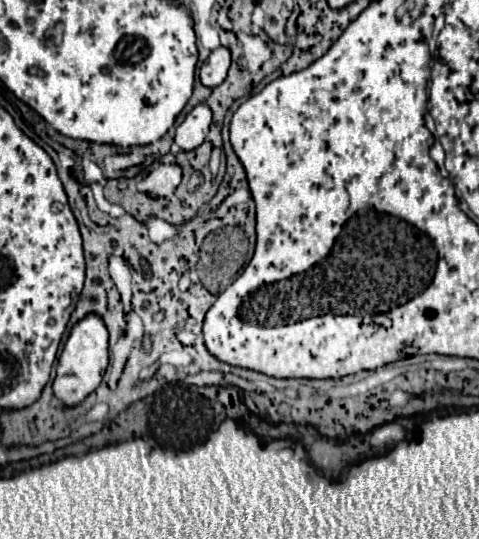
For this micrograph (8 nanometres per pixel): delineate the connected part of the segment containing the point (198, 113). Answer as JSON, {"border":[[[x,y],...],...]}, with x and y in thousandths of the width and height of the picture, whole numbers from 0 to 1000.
{"border":[[[413,193],[392,215],[388,223],[367,237],[367,256],[363,263],[380,275],[380,278],[405,278],[413,275],[443,230],[443,204],[434,193]]]}

